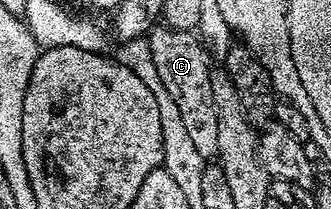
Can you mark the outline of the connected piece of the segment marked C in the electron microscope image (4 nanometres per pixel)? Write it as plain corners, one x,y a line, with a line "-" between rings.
172,26
152,27
147,33
147,41
159,79
178,107
195,150
199,151
203,160
214,159
218,152
219,126
211,94
211,56
206,45
193,32
184,32

